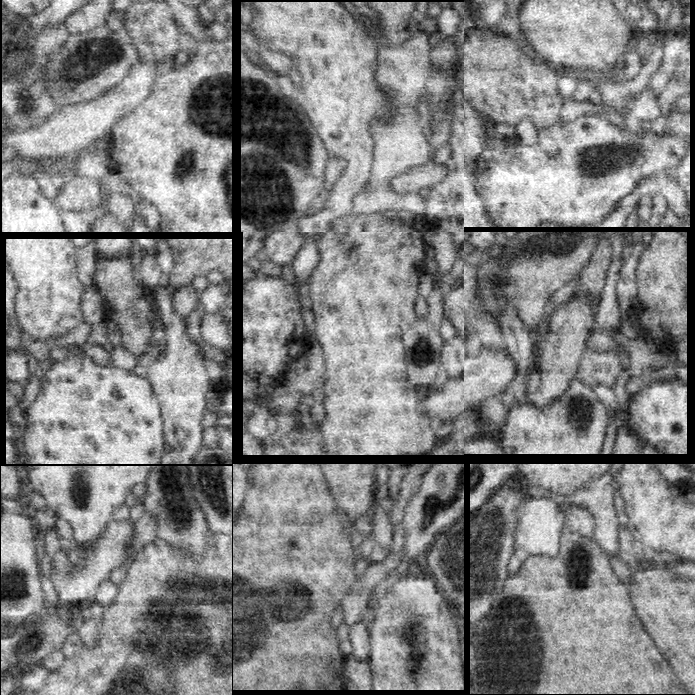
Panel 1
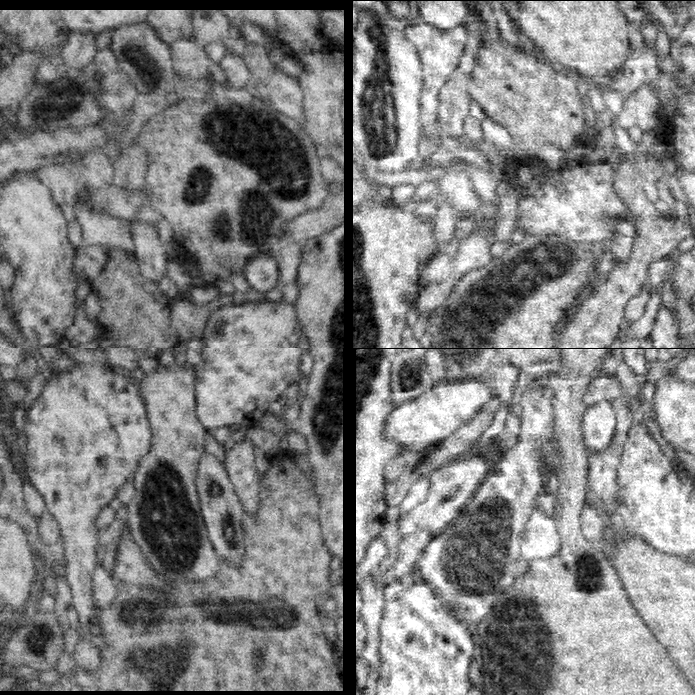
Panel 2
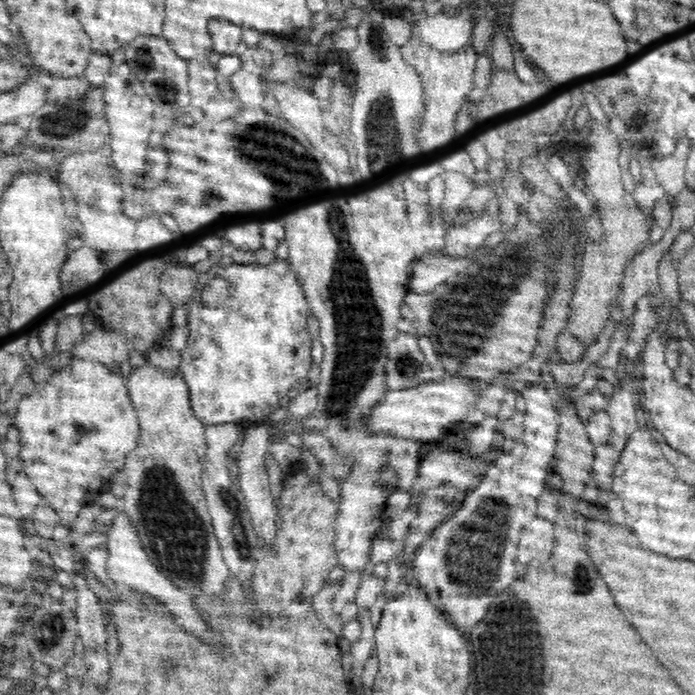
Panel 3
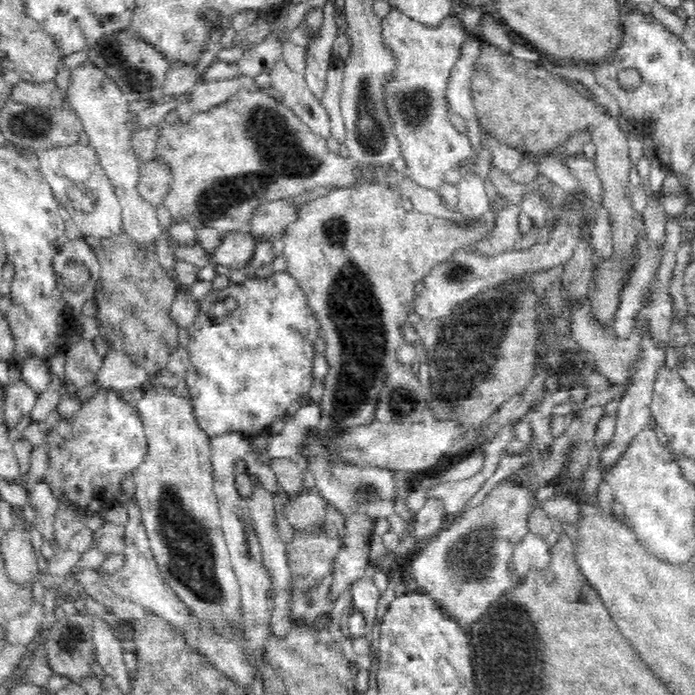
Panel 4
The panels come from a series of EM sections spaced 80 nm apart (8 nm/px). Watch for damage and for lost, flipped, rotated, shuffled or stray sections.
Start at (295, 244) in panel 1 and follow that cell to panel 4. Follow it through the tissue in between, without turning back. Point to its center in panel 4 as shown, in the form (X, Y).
(237, 251)

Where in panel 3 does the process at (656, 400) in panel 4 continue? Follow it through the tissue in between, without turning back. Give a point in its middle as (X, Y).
(691, 428)

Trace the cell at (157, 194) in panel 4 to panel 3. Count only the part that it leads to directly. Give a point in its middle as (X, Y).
(135, 206)

